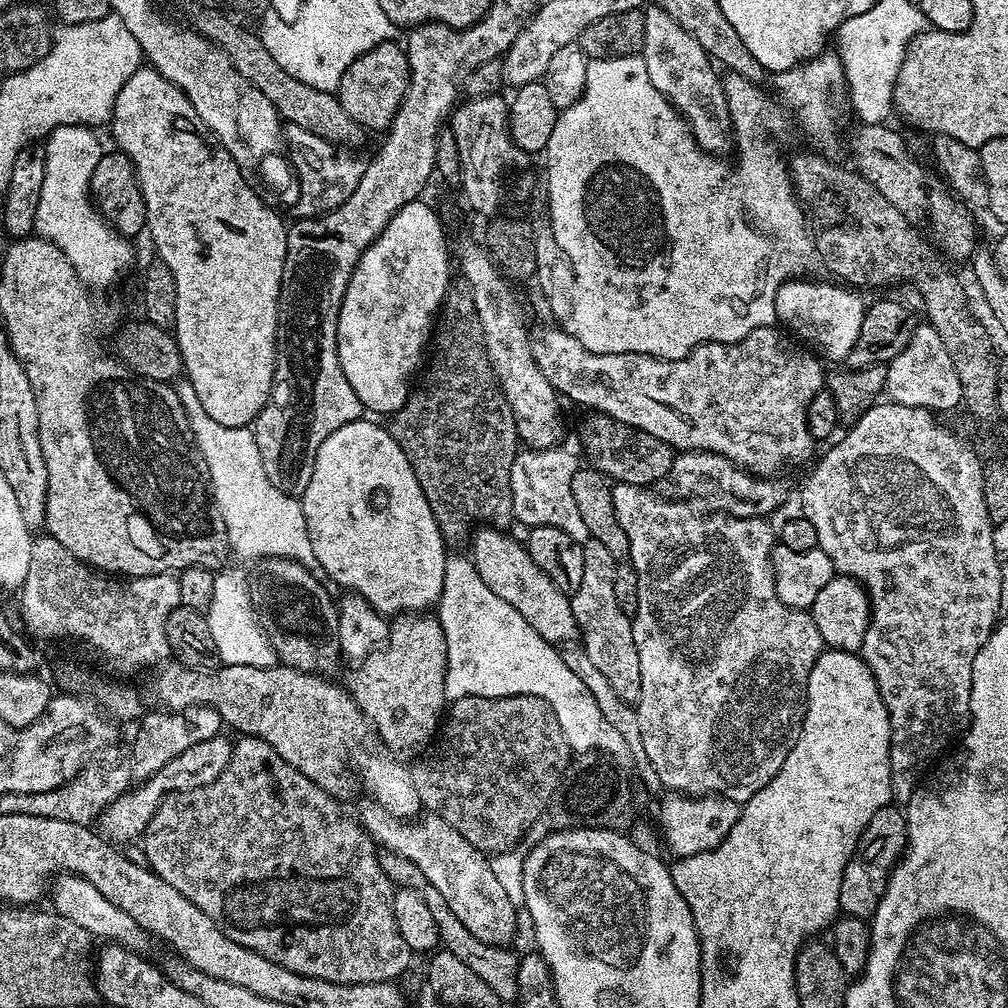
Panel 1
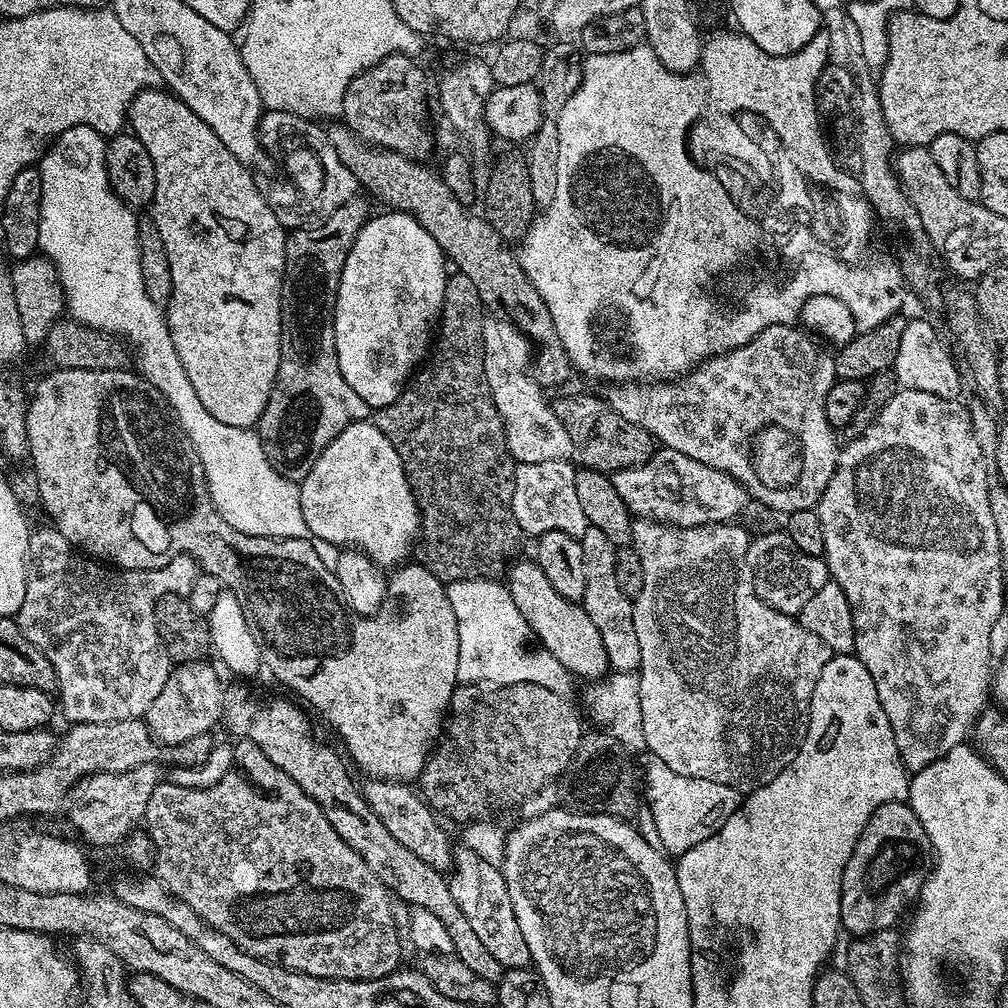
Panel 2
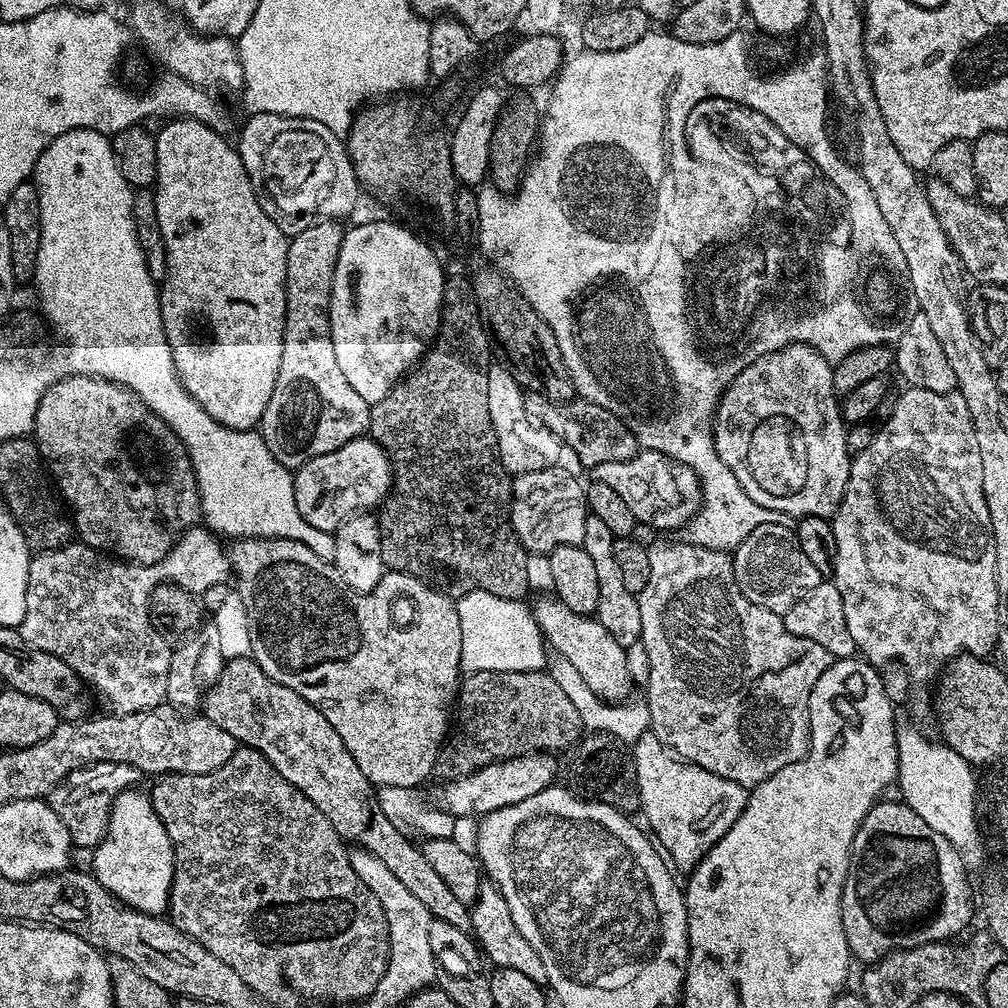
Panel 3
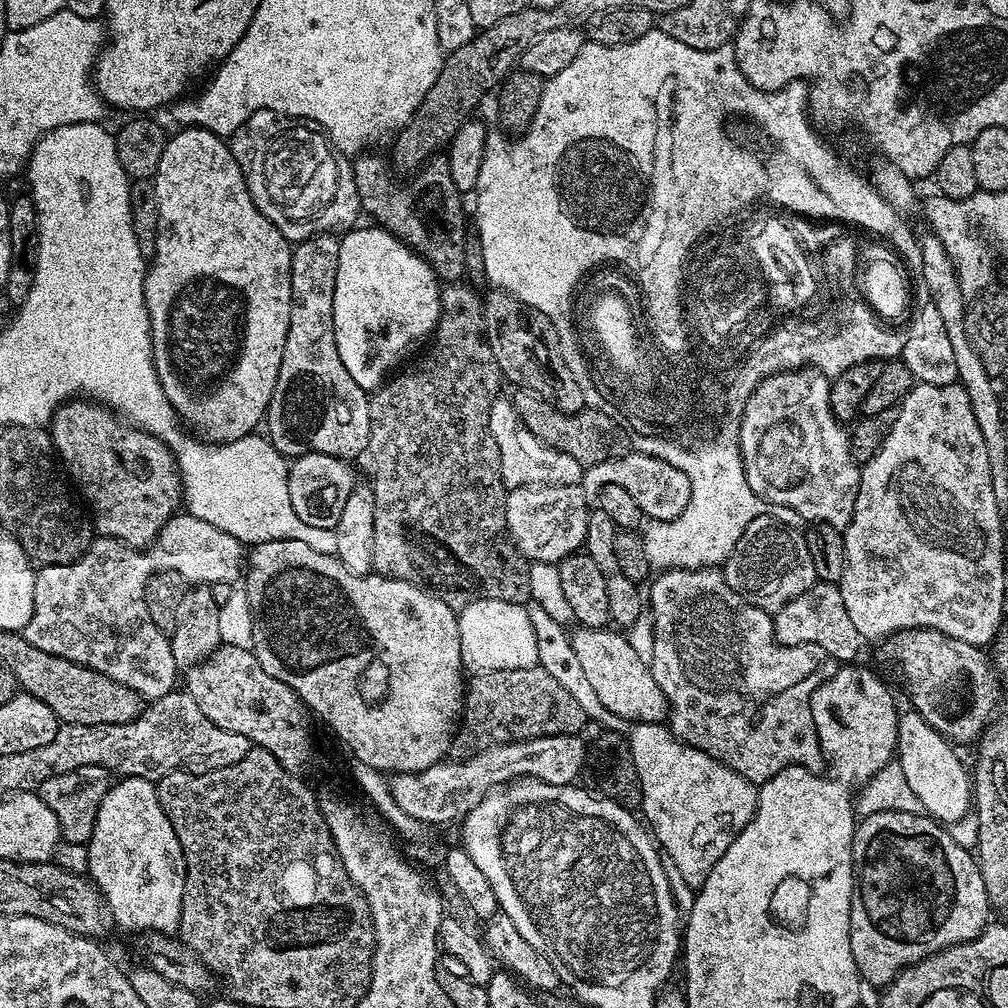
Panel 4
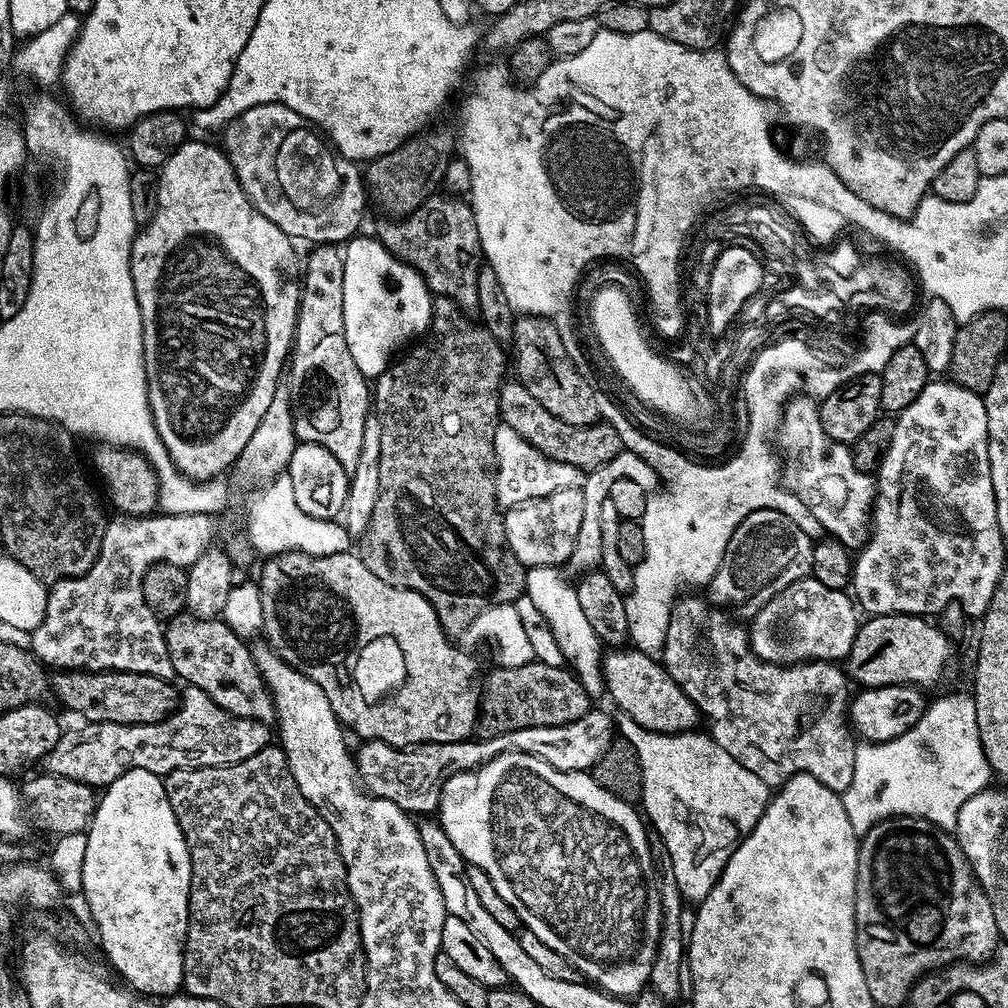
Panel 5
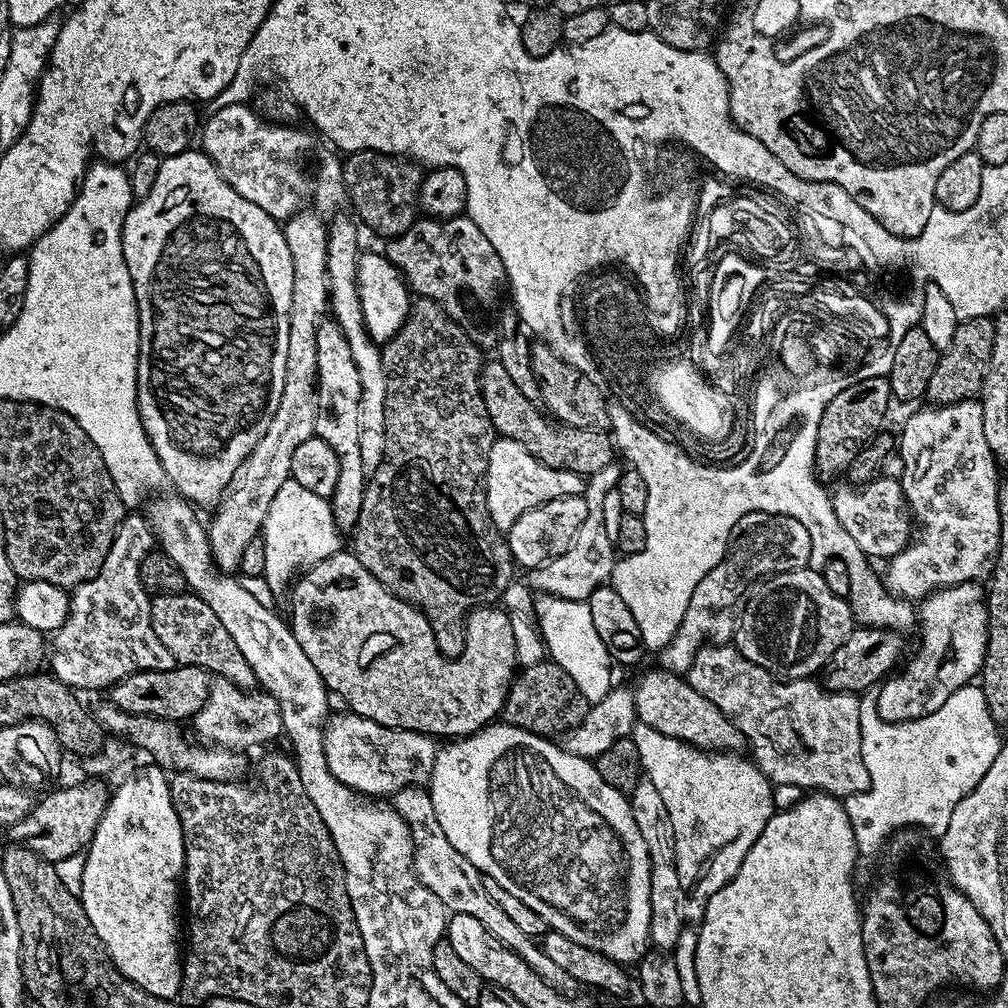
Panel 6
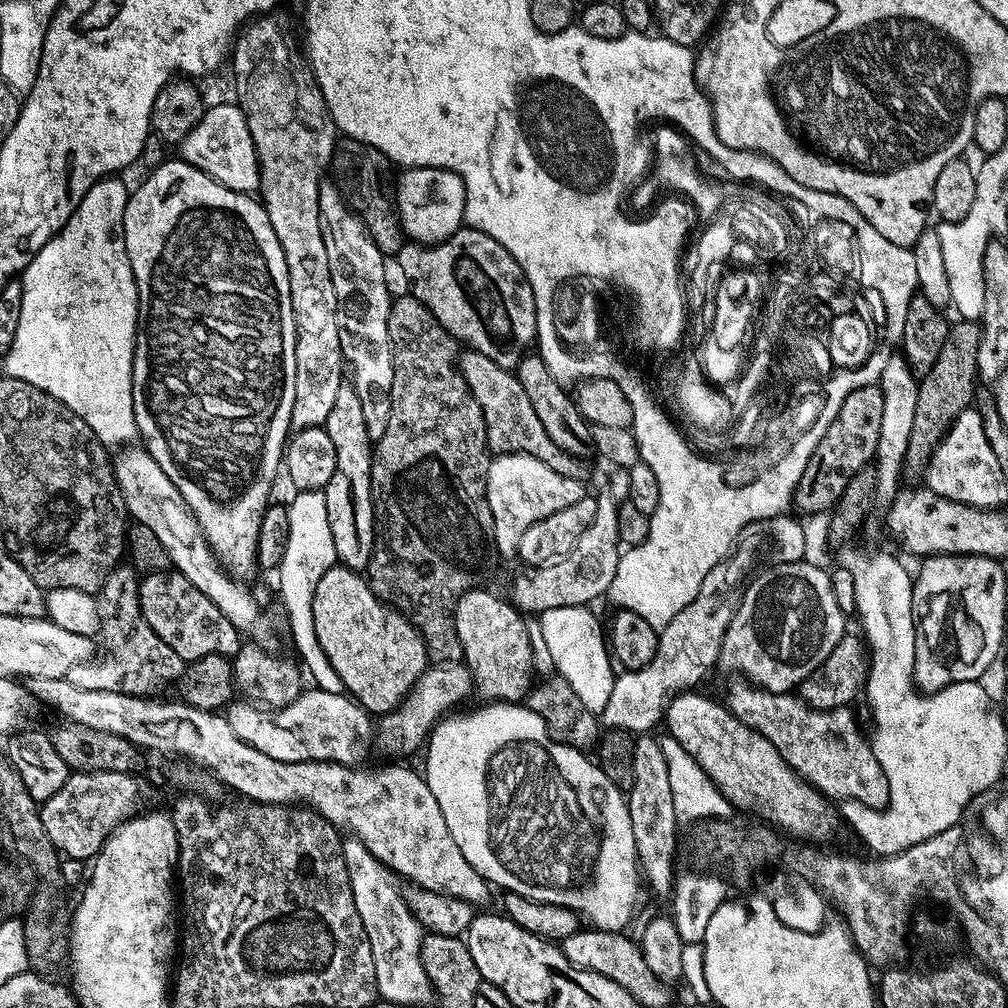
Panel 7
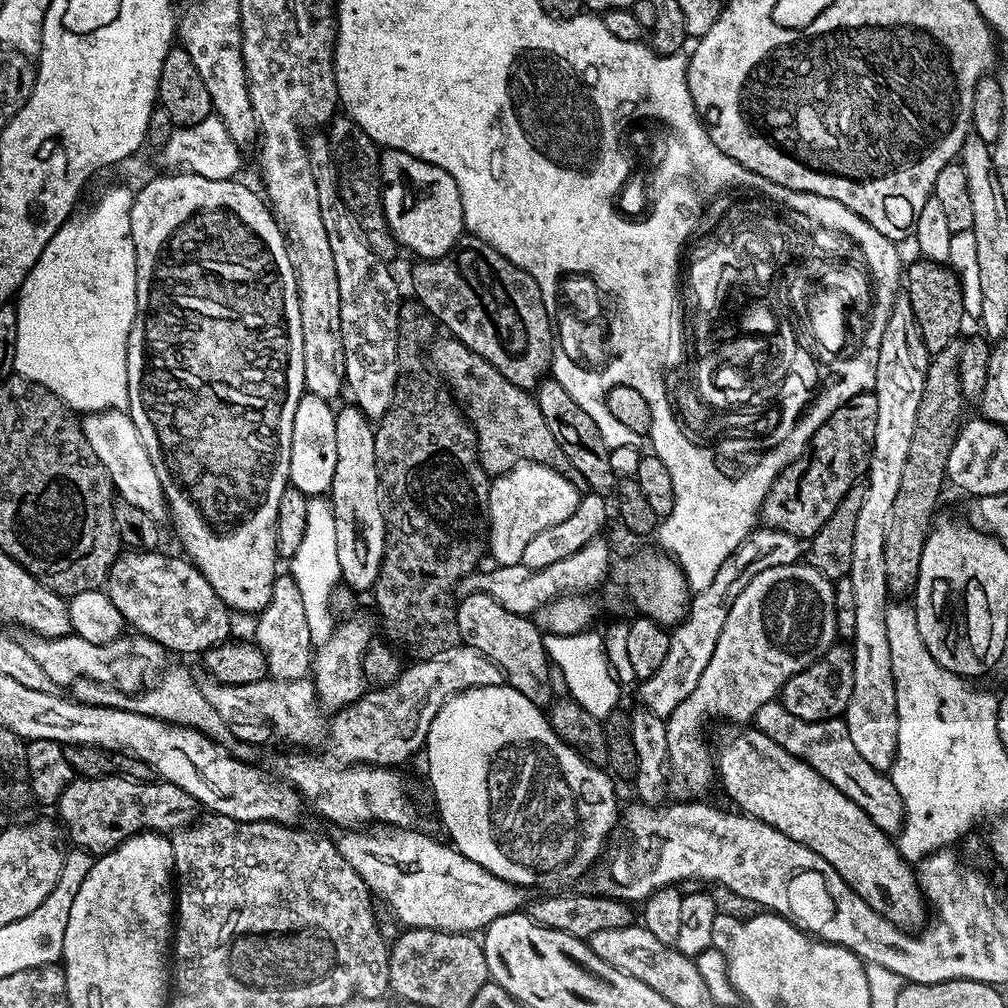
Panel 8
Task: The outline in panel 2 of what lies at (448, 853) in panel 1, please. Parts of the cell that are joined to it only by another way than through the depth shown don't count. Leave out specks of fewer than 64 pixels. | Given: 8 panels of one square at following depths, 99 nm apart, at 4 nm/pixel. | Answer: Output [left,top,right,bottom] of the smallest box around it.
[448,847,532,968]

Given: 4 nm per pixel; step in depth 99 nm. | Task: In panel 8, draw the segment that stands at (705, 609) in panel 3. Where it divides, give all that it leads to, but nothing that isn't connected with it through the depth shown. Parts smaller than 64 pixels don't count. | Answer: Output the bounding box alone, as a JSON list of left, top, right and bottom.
[754,699,903,834]

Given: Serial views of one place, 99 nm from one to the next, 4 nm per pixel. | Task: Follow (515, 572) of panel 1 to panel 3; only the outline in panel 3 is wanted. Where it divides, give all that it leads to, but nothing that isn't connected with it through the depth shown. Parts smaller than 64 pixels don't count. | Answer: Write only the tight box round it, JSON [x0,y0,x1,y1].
[531,594,634,702]

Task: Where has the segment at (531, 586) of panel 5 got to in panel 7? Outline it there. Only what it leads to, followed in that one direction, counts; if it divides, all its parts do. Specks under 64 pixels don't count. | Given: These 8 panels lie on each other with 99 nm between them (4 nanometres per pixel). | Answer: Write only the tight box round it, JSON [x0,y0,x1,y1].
[538,606,617,716]

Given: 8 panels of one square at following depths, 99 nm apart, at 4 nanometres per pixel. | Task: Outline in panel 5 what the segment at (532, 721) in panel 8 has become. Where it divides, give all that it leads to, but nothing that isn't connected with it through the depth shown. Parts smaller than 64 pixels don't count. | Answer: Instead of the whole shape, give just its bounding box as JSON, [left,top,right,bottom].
[438,751,664,998]

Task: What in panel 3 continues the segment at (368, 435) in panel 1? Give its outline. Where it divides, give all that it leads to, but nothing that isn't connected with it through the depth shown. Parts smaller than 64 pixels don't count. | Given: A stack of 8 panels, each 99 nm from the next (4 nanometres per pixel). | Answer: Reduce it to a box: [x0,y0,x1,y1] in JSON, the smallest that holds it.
[292,438,392,533]

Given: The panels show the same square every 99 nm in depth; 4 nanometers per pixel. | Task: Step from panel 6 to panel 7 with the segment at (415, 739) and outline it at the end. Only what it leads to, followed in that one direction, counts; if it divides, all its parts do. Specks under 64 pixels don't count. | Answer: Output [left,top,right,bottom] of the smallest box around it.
[226,686,374,766]

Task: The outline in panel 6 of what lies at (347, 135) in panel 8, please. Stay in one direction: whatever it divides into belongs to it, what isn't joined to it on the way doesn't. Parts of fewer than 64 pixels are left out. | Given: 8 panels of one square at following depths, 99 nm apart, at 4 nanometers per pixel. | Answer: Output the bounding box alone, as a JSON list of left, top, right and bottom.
[343,152,426,238]

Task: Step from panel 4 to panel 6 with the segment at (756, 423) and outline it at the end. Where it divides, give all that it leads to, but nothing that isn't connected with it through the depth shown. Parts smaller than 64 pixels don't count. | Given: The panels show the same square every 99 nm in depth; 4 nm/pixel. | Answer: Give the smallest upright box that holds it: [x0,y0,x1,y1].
[831,479,914,558]

